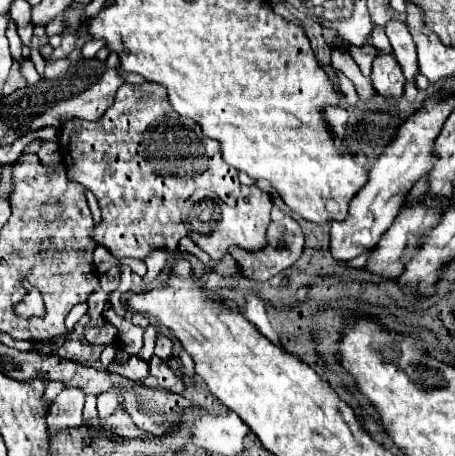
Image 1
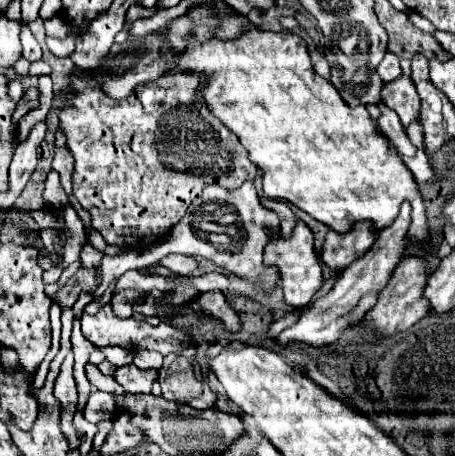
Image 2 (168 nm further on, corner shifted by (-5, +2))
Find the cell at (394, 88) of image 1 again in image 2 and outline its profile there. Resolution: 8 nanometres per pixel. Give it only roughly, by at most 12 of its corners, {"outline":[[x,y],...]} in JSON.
{"outline":[[411,78],[385,84],[381,96],[405,130],[419,118],[419,94]]}

